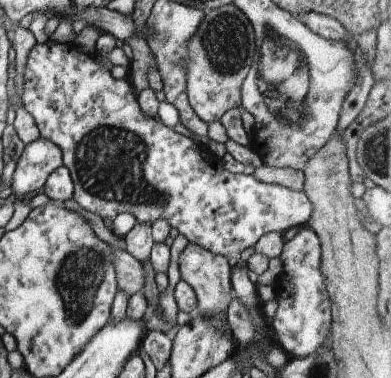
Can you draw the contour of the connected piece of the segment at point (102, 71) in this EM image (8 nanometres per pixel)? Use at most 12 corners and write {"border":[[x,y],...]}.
{"border":[[51,39],[21,101],[73,199],[164,219],[232,261],[307,226],[302,190],[236,175],[144,113],[129,76]]}

